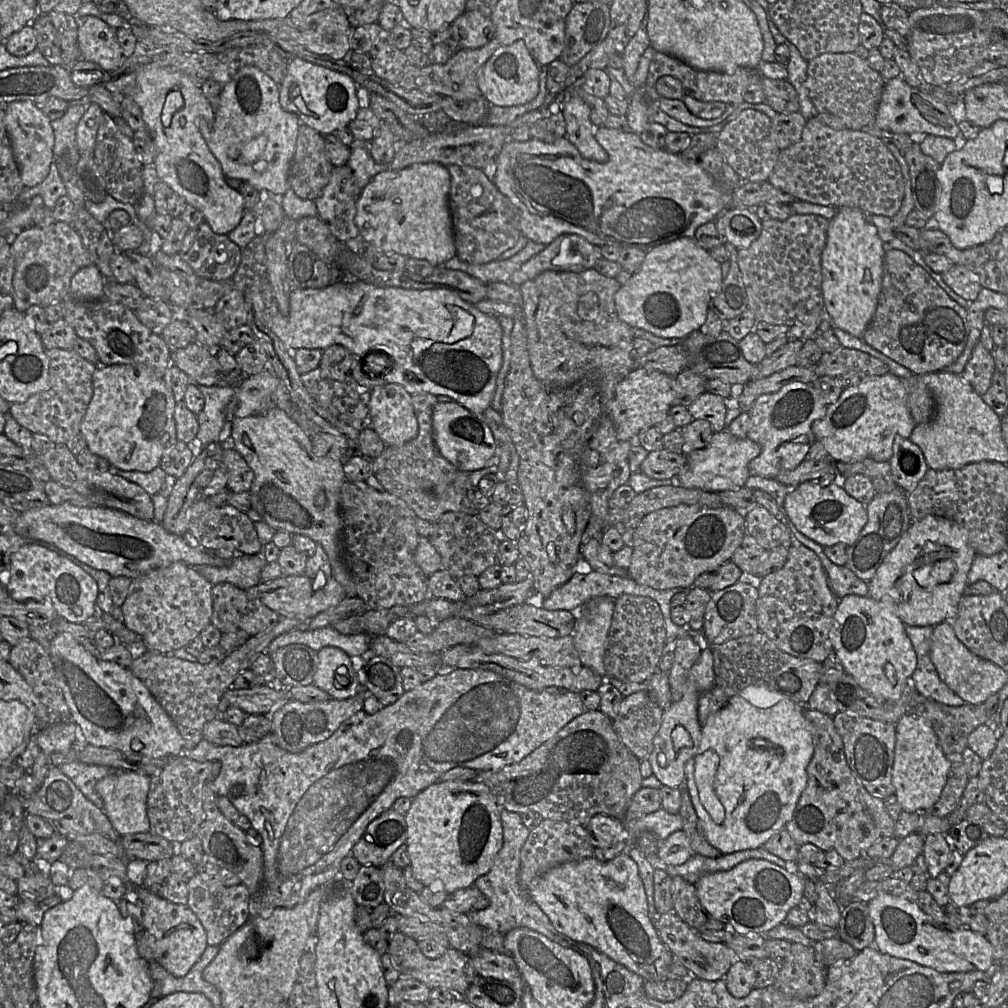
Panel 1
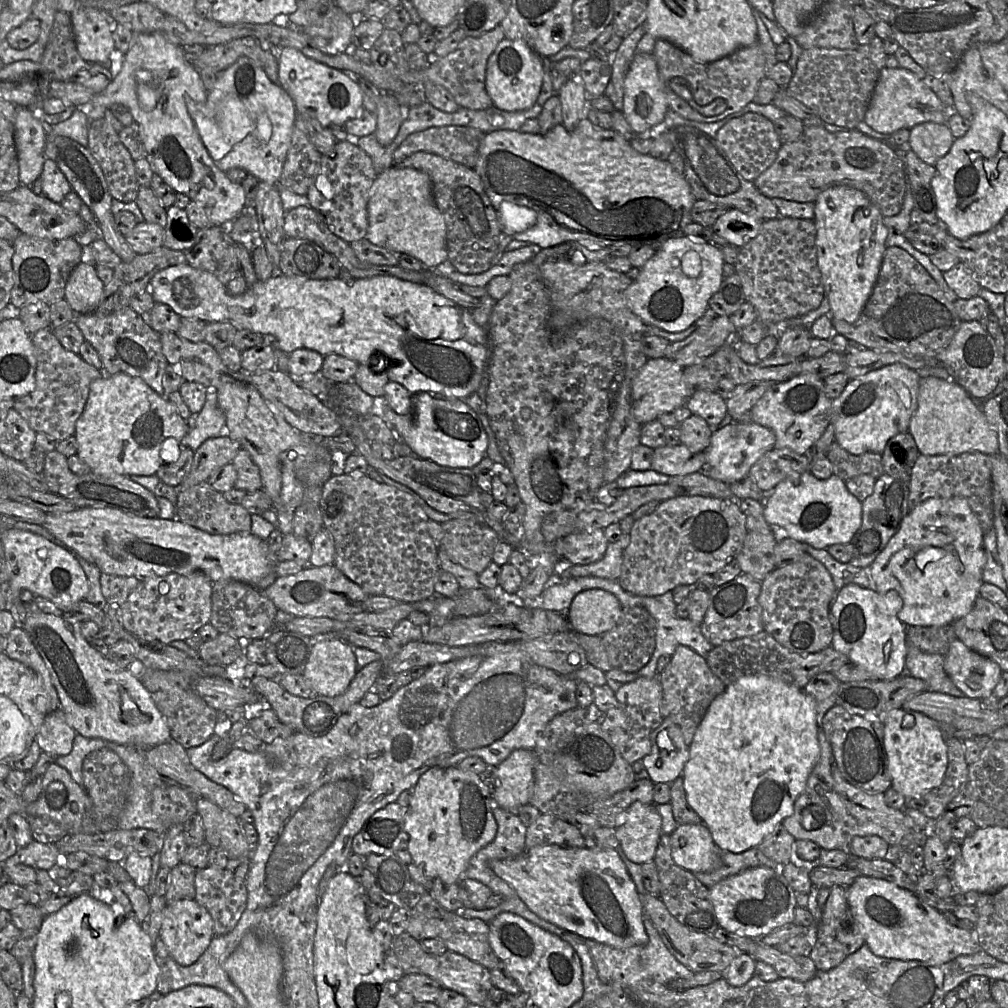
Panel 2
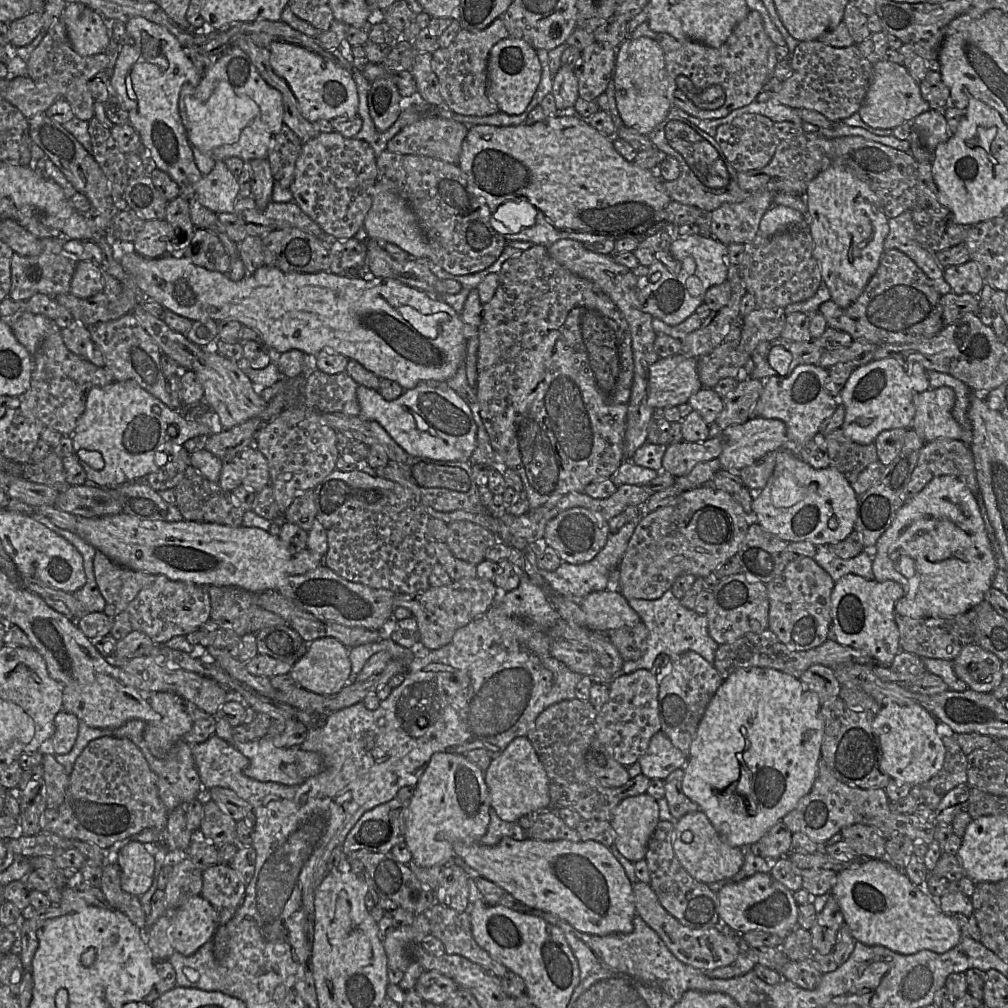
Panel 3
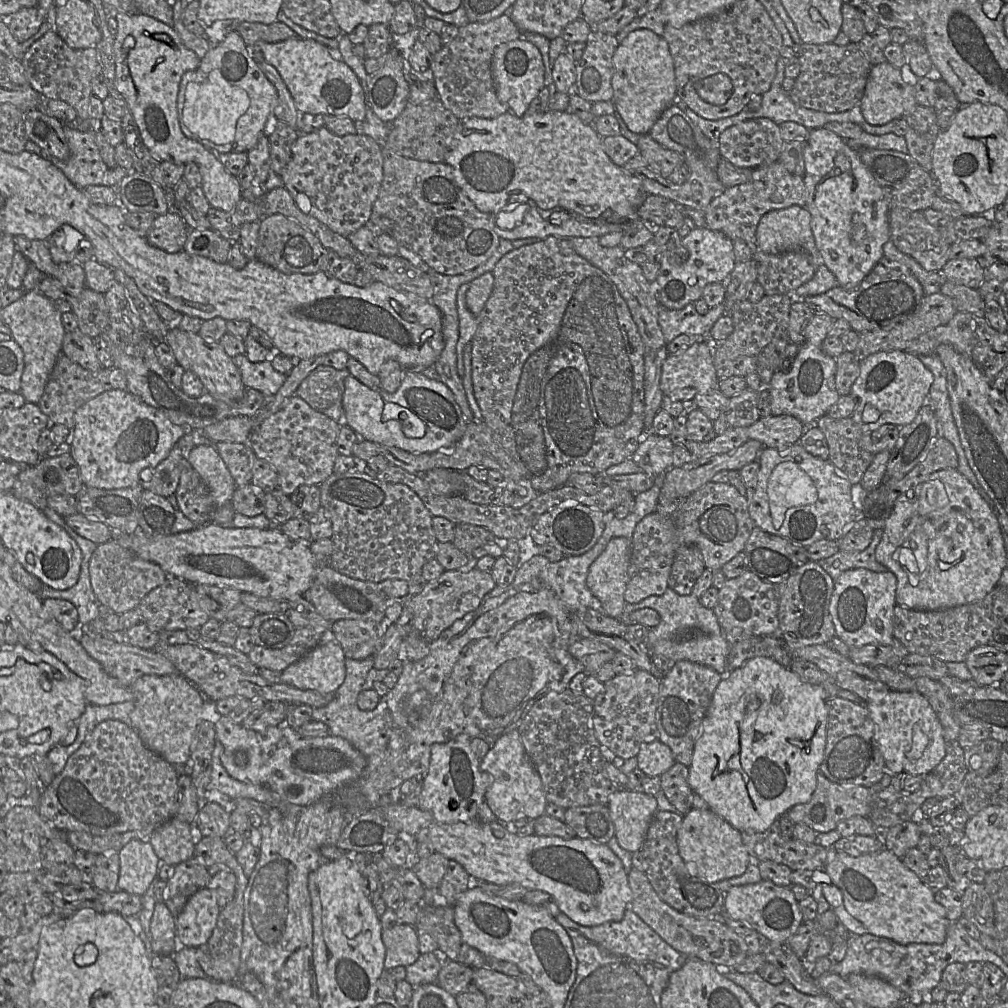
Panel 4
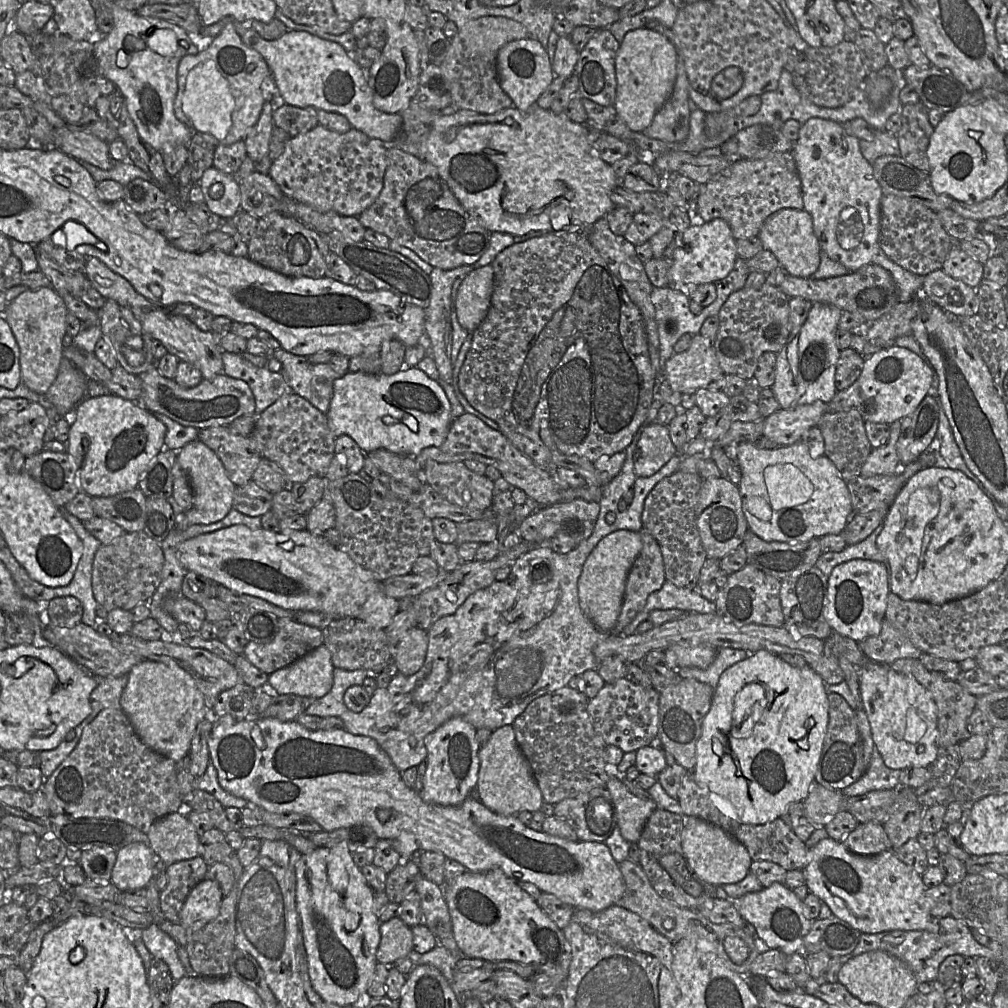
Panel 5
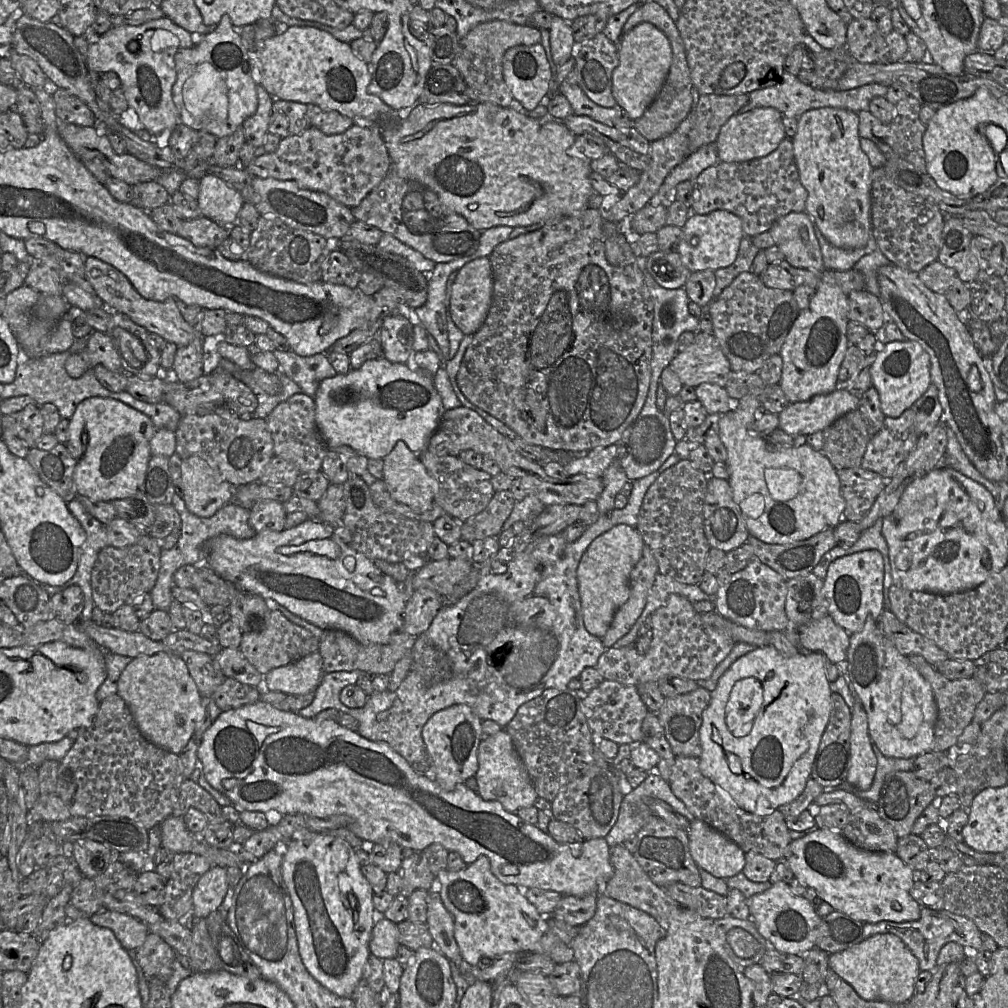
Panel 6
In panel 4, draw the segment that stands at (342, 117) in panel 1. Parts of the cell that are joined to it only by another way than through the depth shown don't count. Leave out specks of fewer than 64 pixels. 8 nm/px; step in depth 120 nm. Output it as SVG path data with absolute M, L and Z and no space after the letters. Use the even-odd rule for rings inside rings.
M296 36L276 43L258 42L257 49L279 73L299 113L365 120L367 97L358 77L342 60L334 59L323 44Z

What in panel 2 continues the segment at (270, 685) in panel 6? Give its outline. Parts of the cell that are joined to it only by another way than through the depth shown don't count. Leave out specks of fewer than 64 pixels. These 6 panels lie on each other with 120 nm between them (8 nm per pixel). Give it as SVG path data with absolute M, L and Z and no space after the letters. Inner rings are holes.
M337 638L313 641L302 676L316 695L334 697L349 686L356 674L352 647Z

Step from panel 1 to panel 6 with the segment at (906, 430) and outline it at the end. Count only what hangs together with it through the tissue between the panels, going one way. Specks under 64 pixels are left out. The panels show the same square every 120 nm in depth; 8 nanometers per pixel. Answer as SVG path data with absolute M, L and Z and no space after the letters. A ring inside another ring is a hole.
M911 340L894 341L877 347L870 364L872 386L877 390L885 417L898 418L909 409L931 384L930 357L922 346Z

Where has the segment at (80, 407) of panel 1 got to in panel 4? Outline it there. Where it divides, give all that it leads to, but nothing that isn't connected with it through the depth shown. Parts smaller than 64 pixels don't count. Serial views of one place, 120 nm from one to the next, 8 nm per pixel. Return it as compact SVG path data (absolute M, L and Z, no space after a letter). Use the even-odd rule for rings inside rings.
M61 353L56 360L37 405L49 418L51 424L62 424L72 430L74 427L74 415L80 406L103 392L115 389L127 390L127 379L121 369L111 367L102 368L95 372L89 371Z

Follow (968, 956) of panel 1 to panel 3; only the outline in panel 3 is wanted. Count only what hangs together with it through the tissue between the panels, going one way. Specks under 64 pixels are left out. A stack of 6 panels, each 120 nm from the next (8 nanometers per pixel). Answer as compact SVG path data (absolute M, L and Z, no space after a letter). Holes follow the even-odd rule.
M868 859L857 868L839 872L830 894L837 900L844 923L854 938L867 946L884 946L903 955L915 954L922 950L942 954L958 945L961 940L962 932L953 917L944 913L935 898L916 886L903 870L889 860Z

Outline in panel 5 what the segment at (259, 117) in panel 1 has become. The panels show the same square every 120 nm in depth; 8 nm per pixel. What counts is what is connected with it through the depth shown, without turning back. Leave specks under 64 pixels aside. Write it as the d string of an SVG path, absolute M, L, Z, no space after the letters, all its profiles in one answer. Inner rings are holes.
M229 22L206 49L180 60L174 115L192 132L201 134L215 146L244 141L259 119L265 102L261 85L269 74L260 54L244 44L233 22Z

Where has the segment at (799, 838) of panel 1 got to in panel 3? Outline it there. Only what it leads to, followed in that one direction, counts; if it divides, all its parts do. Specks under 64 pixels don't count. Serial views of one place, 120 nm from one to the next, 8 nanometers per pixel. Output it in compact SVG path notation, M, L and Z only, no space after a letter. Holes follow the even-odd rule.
M822 757L818 763L818 774L810 792L802 797L796 808L786 814L781 821L792 832L801 832L812 841L824 843L847 826L864 824L875 827L885 839L905 835L912 840L920 840L929 845L935 841L937 824L924 821L916 814L899 814L890 809L890 800L884 789L860 789L838 780L827 767Z

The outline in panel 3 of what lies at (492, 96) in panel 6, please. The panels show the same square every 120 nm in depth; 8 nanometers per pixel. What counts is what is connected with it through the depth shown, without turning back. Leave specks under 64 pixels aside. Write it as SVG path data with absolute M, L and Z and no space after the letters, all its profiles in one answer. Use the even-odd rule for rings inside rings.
M501 18L481 31L461 29L451 44L432 53L432 68L436 74L443 107L464 116L489 116L499 112L498 106L487 95L487 64L491 48L509 33Z

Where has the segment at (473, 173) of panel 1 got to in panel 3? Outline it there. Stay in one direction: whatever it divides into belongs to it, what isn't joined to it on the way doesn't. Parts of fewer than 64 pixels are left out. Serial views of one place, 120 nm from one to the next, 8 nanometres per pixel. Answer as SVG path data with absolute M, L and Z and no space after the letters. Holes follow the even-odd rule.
M388 150L381 153L376 163L377 181L380 185L395 191L416 216L430 247L430 257L427 261L434 262L450 274L468 275L488 268L499 258L506 246L506 237L493 228L489 207L483 198L478 198L471 192L467 176L458 165L426 156L397 154Z

